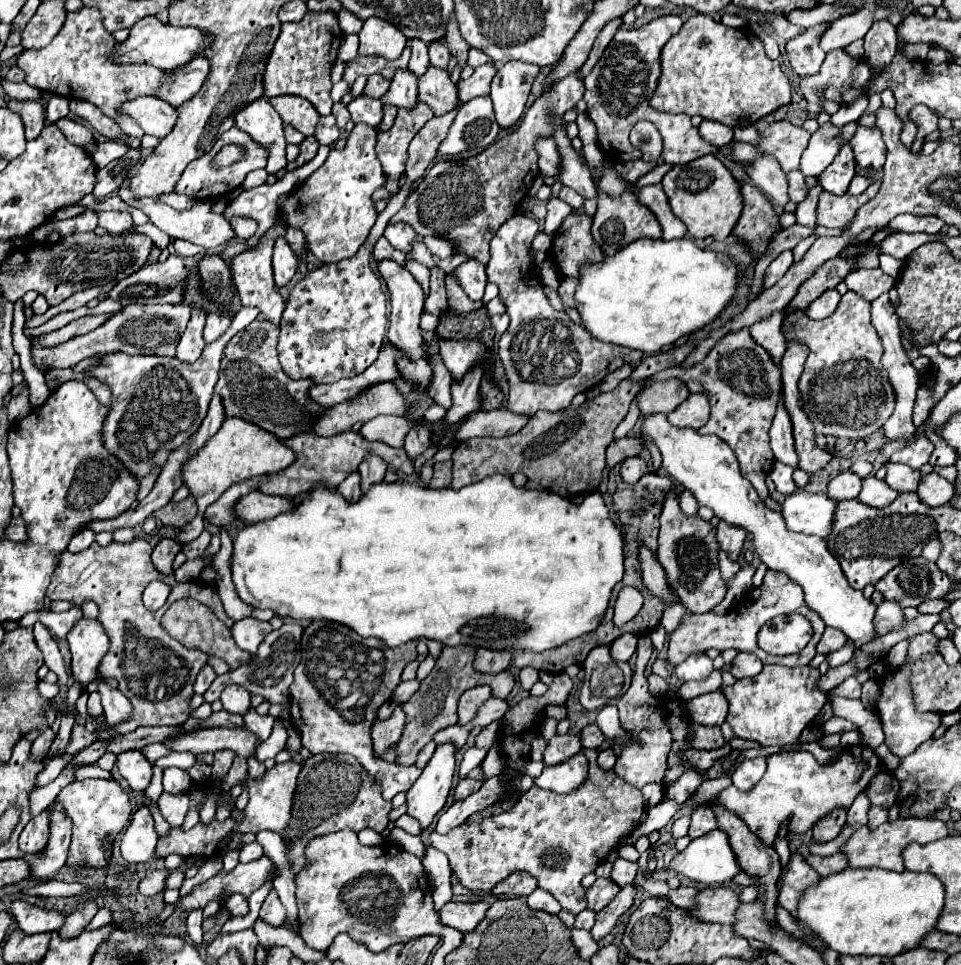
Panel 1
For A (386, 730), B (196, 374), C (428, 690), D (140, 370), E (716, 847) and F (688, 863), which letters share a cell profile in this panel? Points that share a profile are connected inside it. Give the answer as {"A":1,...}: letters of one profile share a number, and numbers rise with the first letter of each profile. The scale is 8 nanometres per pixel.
{"A":1,"B":2,"C":3,"D":2,"E":4,"F":4}

